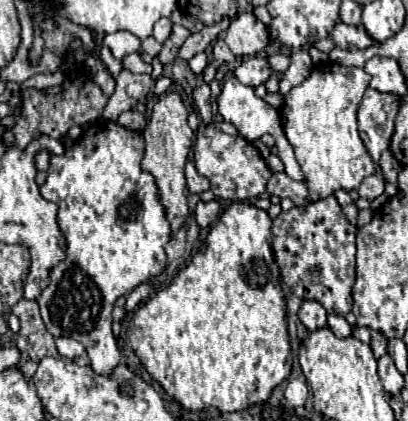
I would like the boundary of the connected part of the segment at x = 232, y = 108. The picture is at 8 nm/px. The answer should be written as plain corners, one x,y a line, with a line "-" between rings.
228,76
228,80
224,82
222,86
222,92
218,96
218,114
222,116
224,122
232,124
240,136
244,136
248,142
252,140
258,140
262,134
272,134
274,140
276,140
276,146
278,146
278,156
280,160
284,162
286,166
286,174
296,180
296,182
306,182
304,178
304,172
300,170
296,158
294,158
294,150
292,146
286,142
284,138
284,130
282,130
282,120
280,120
280,114
276,108
272,108
270,104
266,104
262,98
258,98
254,94
254,88
250,86
244,86
236,76

